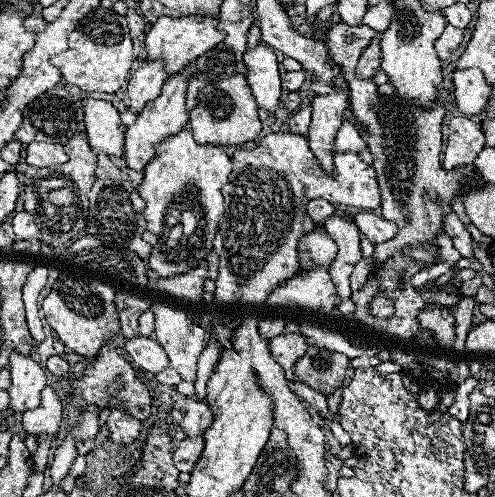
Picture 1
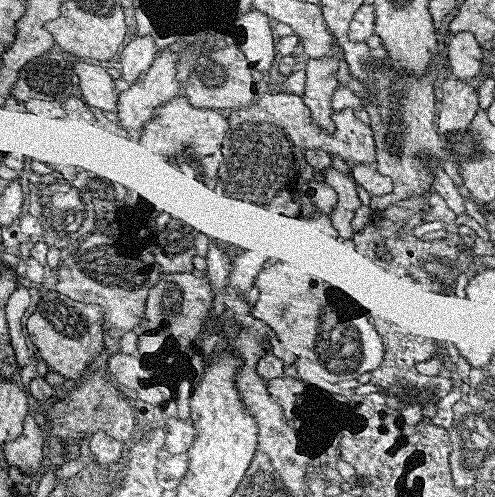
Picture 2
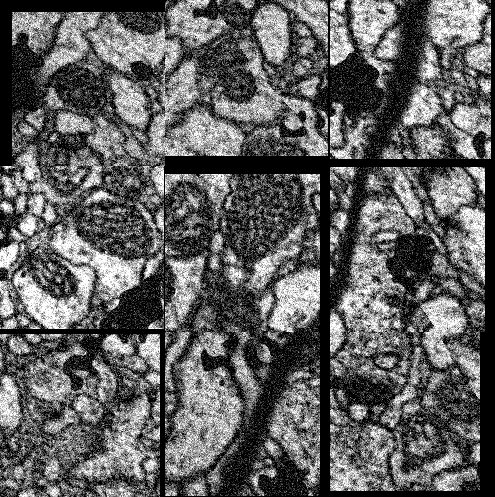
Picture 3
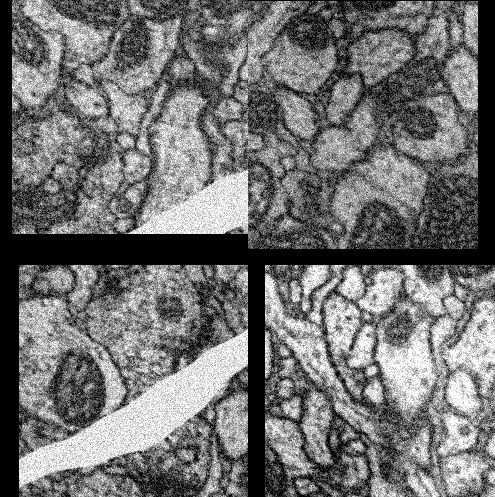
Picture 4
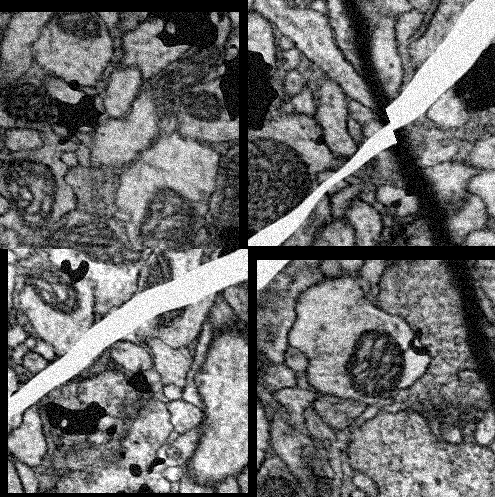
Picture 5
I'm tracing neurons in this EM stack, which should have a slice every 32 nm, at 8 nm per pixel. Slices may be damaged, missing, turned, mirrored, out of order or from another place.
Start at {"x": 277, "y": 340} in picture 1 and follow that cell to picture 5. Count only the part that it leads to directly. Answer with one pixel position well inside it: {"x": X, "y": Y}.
{"x": 295, "y": 399}

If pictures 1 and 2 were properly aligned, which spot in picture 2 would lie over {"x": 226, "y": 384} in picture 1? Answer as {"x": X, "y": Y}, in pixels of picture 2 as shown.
{"x": 209, "y": 406}

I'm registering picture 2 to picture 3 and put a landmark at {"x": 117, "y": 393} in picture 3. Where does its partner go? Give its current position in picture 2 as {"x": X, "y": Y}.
{"x": 132, "y": 428}

